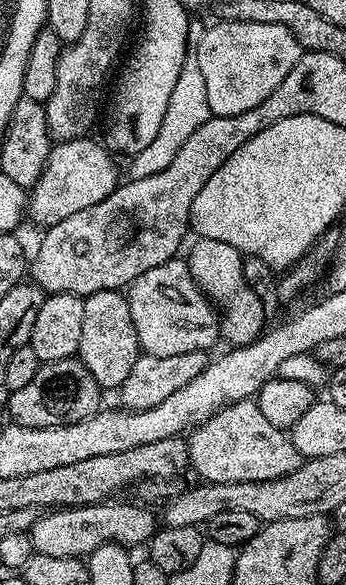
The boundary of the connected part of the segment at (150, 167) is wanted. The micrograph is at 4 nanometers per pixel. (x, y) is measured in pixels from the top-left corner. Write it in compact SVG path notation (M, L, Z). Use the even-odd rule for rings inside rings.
M190 53L185 56L183 73L179 73L179 81L175 81L175 89L171 92L171 97L167 101L167 114L163 116L163 126L159 129L159 134L143 153L132 156L129 167L129 175L135 179L151 177L153 173L159 173L175 161L175 153L183 149L183 144L187 142L187 137L199 129L210 118L209 106L207 105L207 85L203 81L203 73L199 69L199 61L196 54Z

